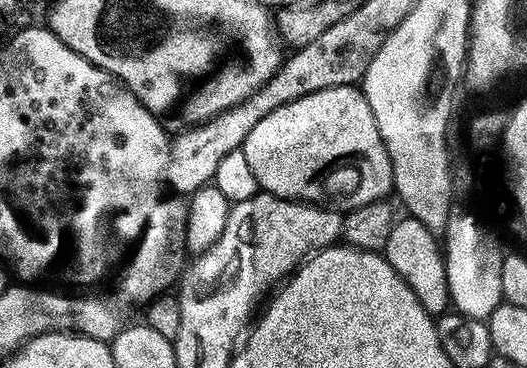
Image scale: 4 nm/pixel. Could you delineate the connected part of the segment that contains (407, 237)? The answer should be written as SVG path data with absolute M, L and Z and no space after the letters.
M405 215L402 218L402 221L401 218L394 220L391 235L387 235L383 256L390 267L405 280L407 287L411 287L418 303L429 314L440 315L450 308L451 302L445 270L445 255L439 244L438 234L423 227L423 223L419 223L414 217Z

